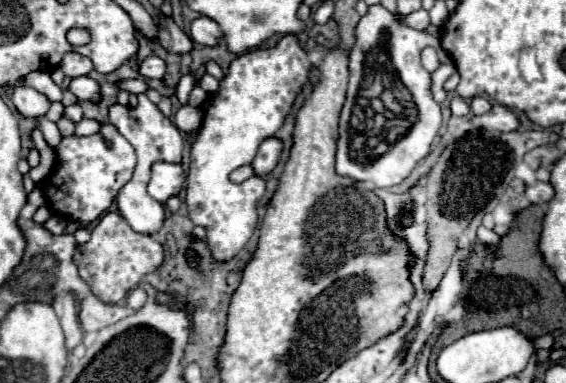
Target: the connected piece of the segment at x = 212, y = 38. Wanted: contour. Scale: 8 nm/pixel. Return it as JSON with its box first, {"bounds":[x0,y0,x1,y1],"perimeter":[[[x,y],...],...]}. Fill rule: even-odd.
{"bounds":[191,18,223,46],"perimeter":[[[197,18],[191,22],[191,38],[193,42],[197,44],[203,44],[203,46],[217,46],[223,38],[221,30],[219,30],[219,24],[217,22],[211,22],[211,18]]]}

